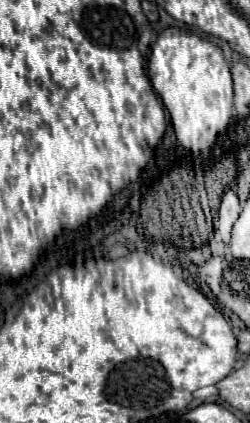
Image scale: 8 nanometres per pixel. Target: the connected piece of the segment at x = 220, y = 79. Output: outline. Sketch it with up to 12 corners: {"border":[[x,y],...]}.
{"border":[[162,31],[147,75],[178,143],[212,147],[234,113],[214,43]]}

